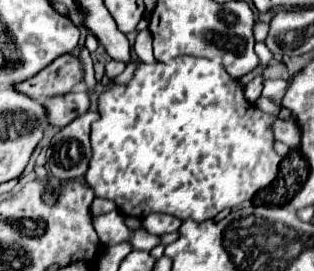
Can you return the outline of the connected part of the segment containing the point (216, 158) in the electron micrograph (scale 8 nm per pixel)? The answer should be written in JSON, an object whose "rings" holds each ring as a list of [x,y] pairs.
{"rings":[[[179,56],[177,60],[171,60],[167,64],[163,64],[163,62],[141,64],[135,70],[135,78],[129,84],[115,84],[99,96],[99,114],[101,114],[101,118],[97,122],[93,122],[93,126],[91,126],[93,158],[89,162],[89,170],[85,174],[85,180],[95,190],[95,196],[115,200],[117,208],[125,216],[145,218],[149,212],[165,212],[165,214],[173,214],[181,220],[191,218],[195,222],[203,222],[203,220],[209,220],[209,218],[217,216],[225,208],[237,208],[239,204],[249,200],[259,188],[265,188],[277,176],[281,156],[273,150],[273,134],[269,132],[269,124],[271,124],[273,118],[269,114],[257,110],[251,102],[247,102],[245,96],[243,96],[241,84],[231,80],[231,76],[225,72],[225,68],[217,62],[213,62],[213,60]]]}

